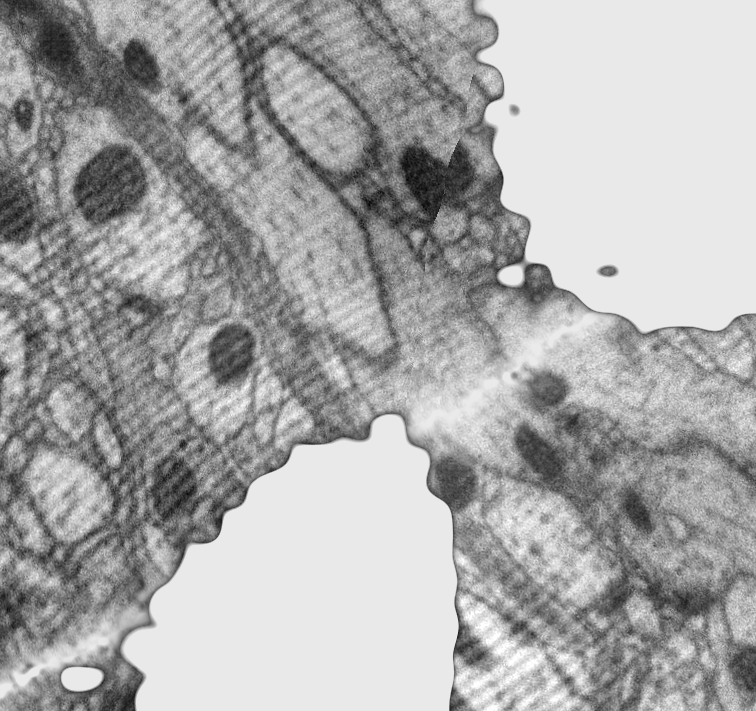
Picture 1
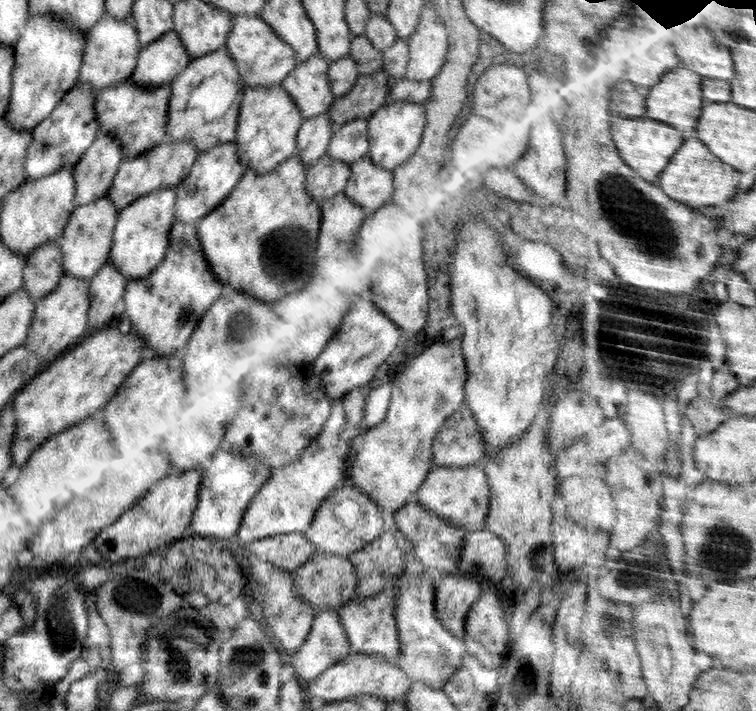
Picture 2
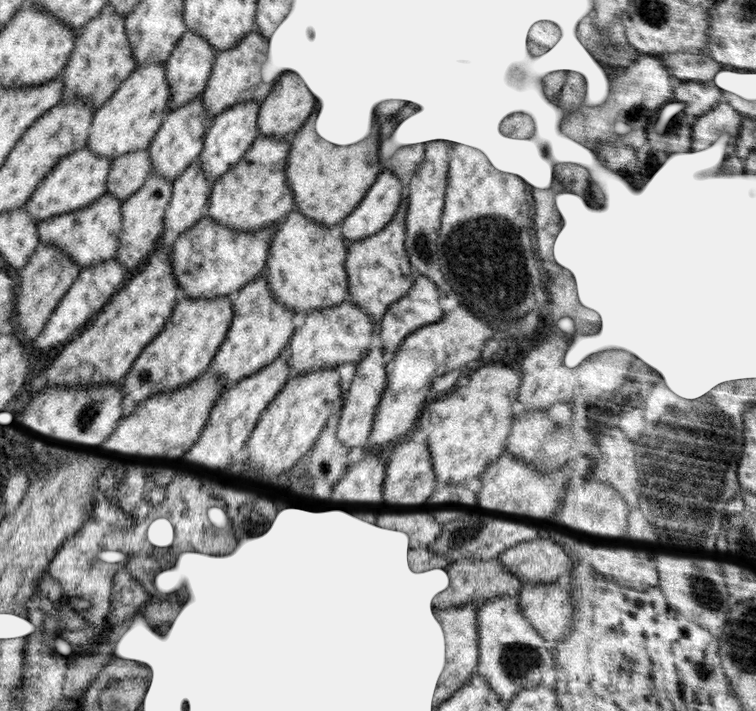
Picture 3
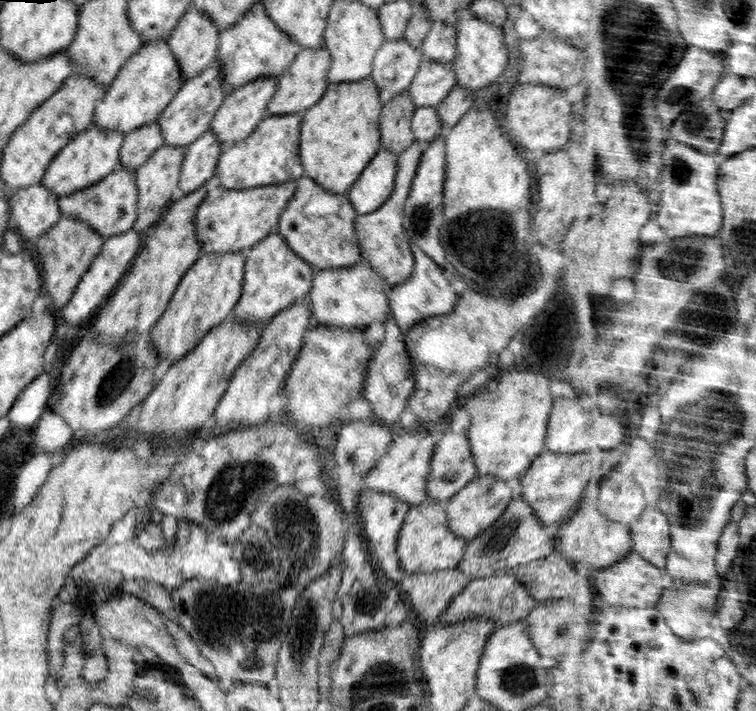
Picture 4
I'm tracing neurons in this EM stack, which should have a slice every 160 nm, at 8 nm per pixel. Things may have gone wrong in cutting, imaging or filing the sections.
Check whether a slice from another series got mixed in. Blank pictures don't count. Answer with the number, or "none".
1

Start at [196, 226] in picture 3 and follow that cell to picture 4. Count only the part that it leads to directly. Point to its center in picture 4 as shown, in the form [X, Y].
[229, 220]

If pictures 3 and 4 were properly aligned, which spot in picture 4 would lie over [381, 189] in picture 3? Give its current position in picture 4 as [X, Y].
[373, 174]

